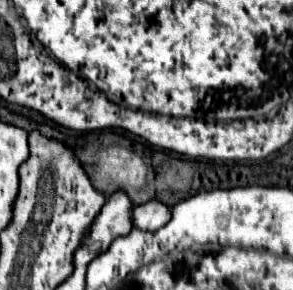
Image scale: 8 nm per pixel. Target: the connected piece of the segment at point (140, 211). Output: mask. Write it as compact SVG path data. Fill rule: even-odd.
M146 202L142 206L136 206L132 212L132 226L144 232L156 232L170 220L170 208L162 202Z

